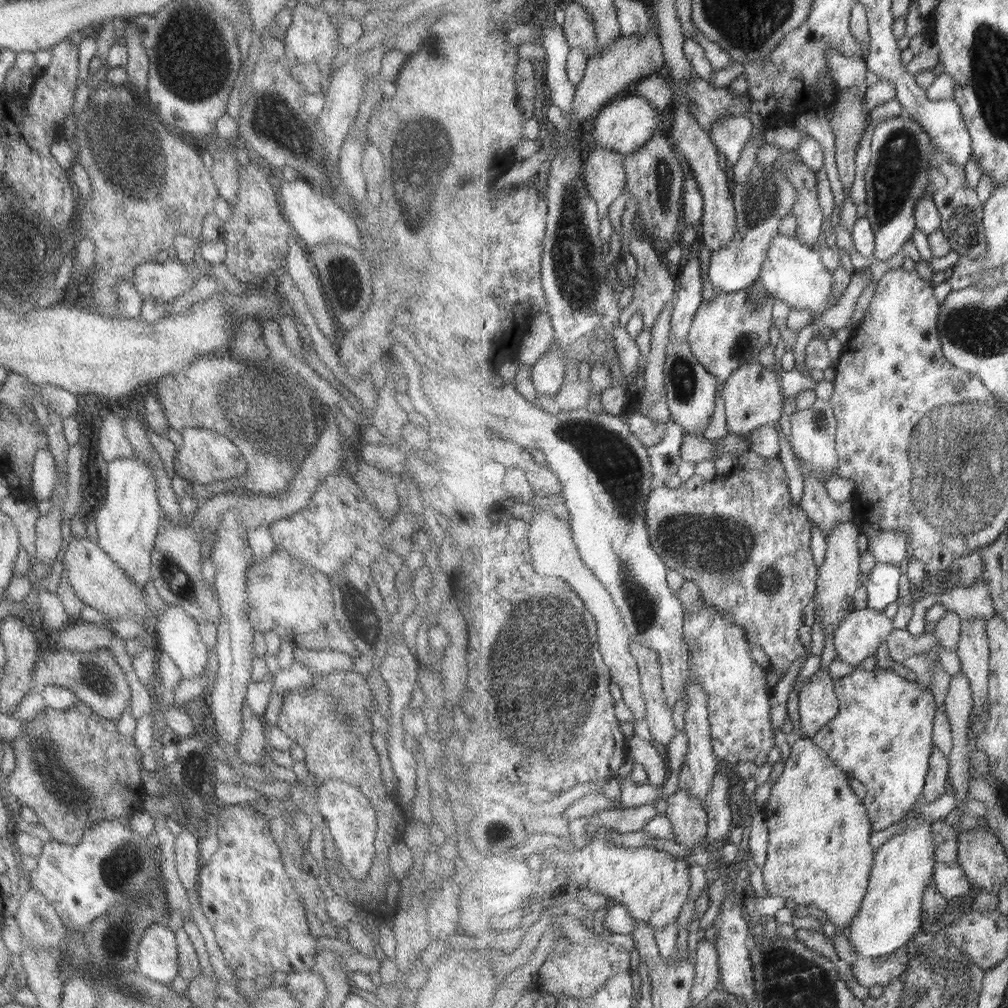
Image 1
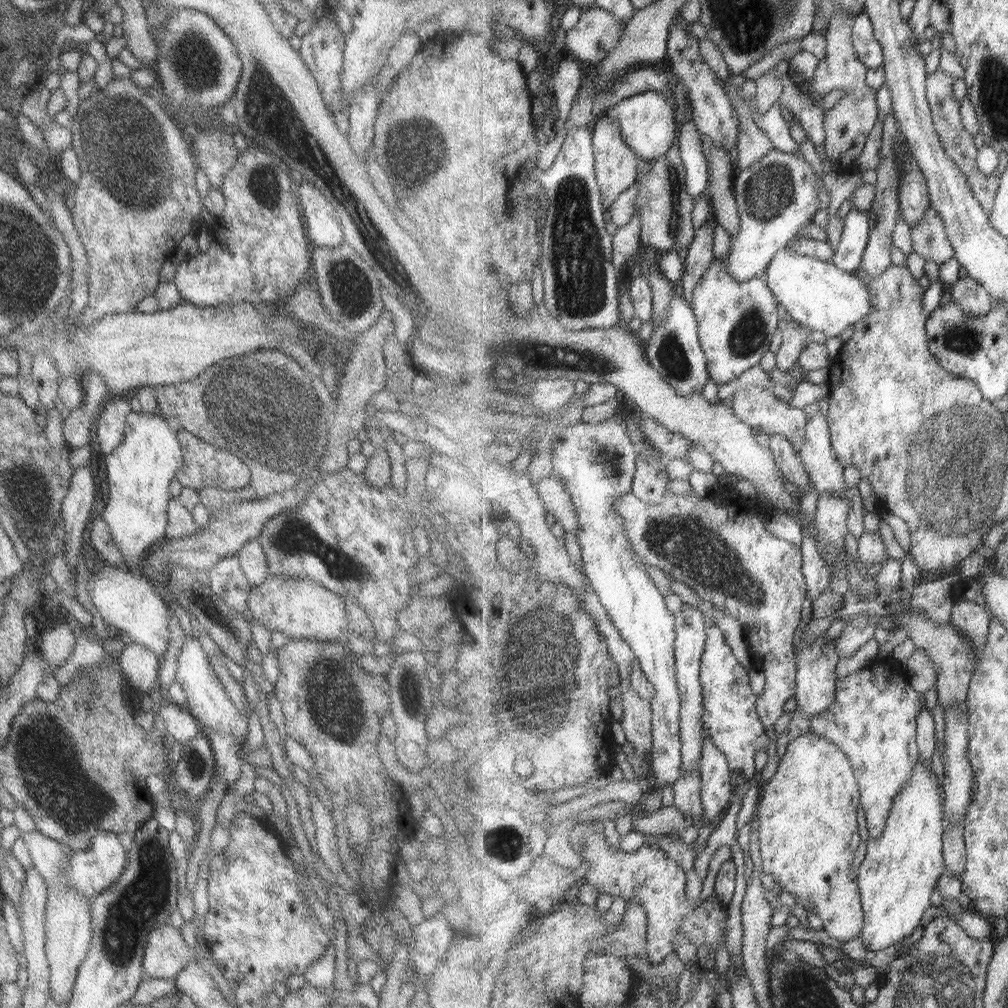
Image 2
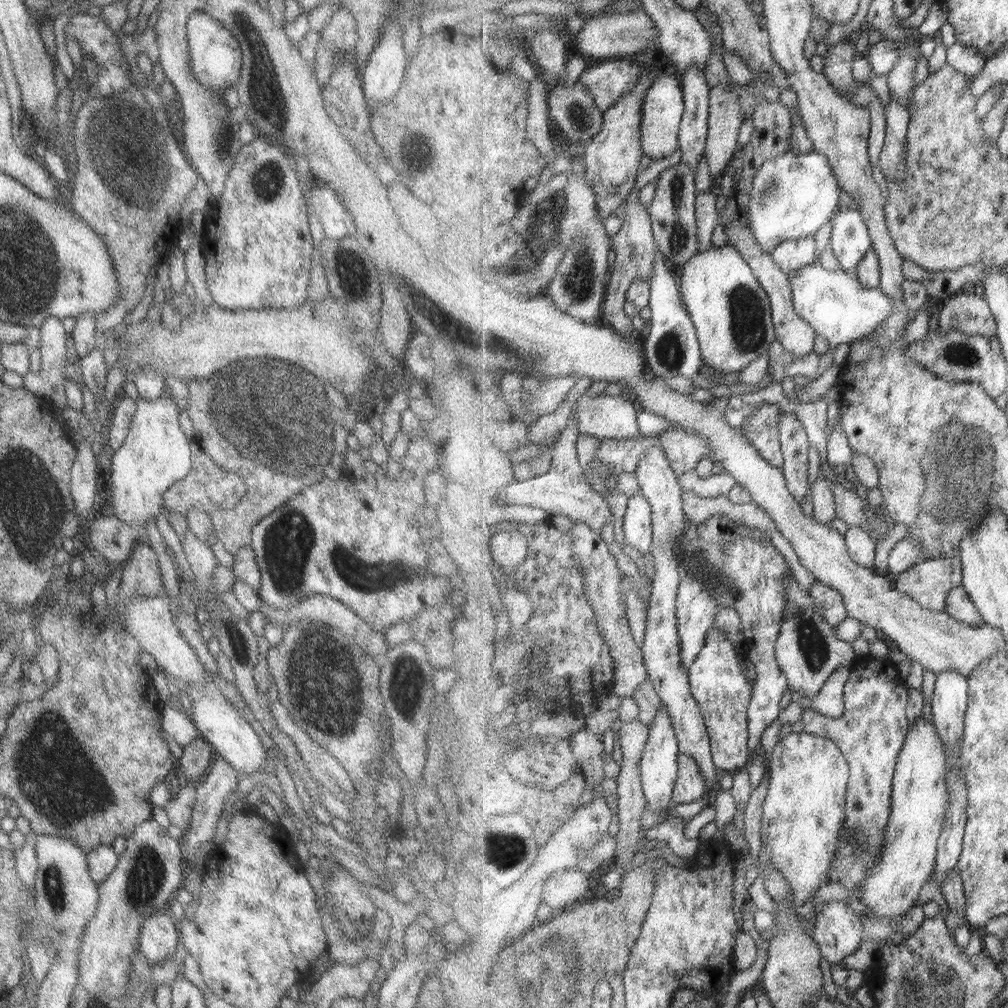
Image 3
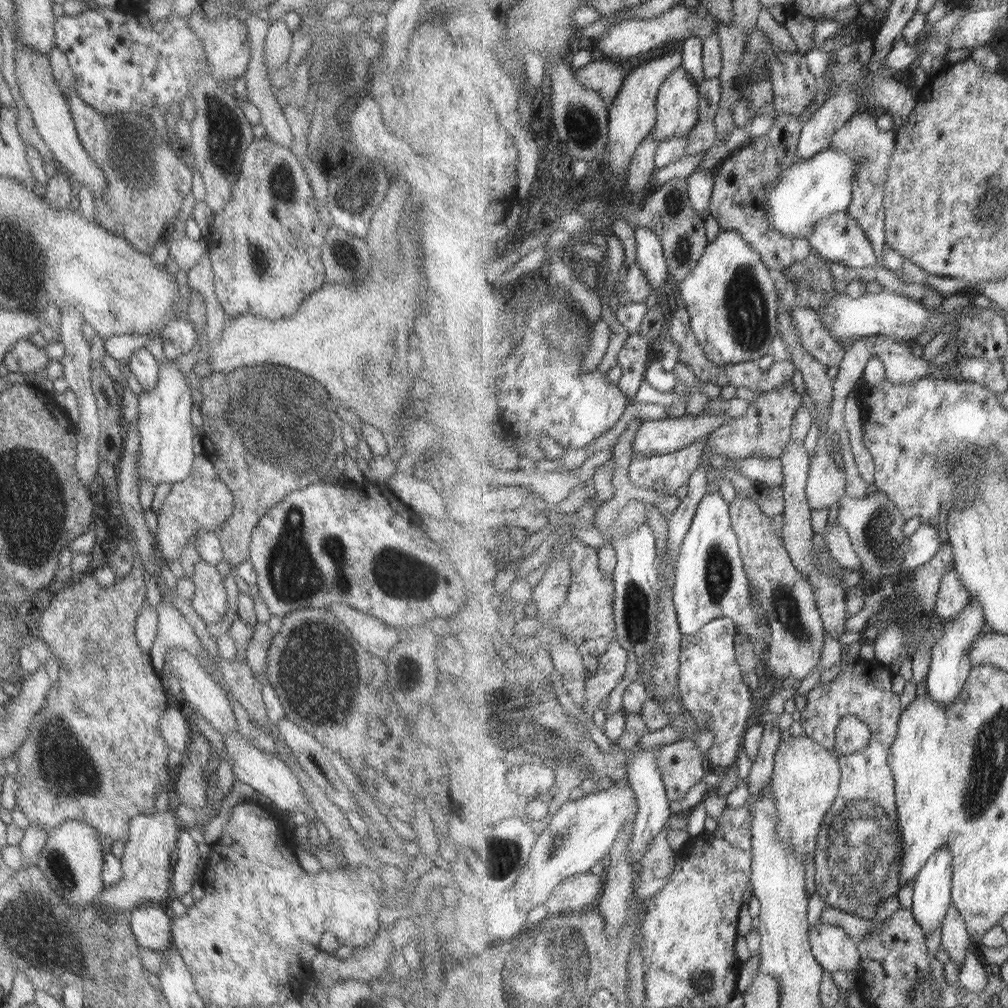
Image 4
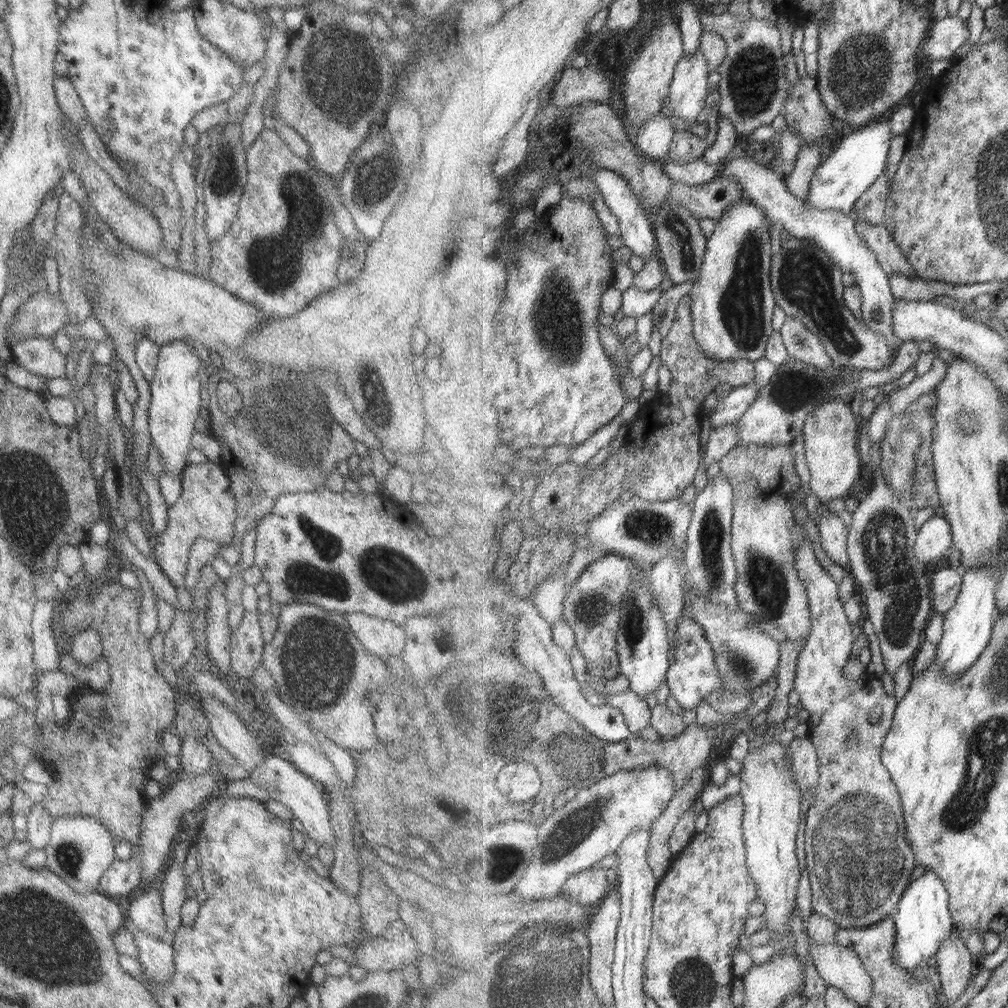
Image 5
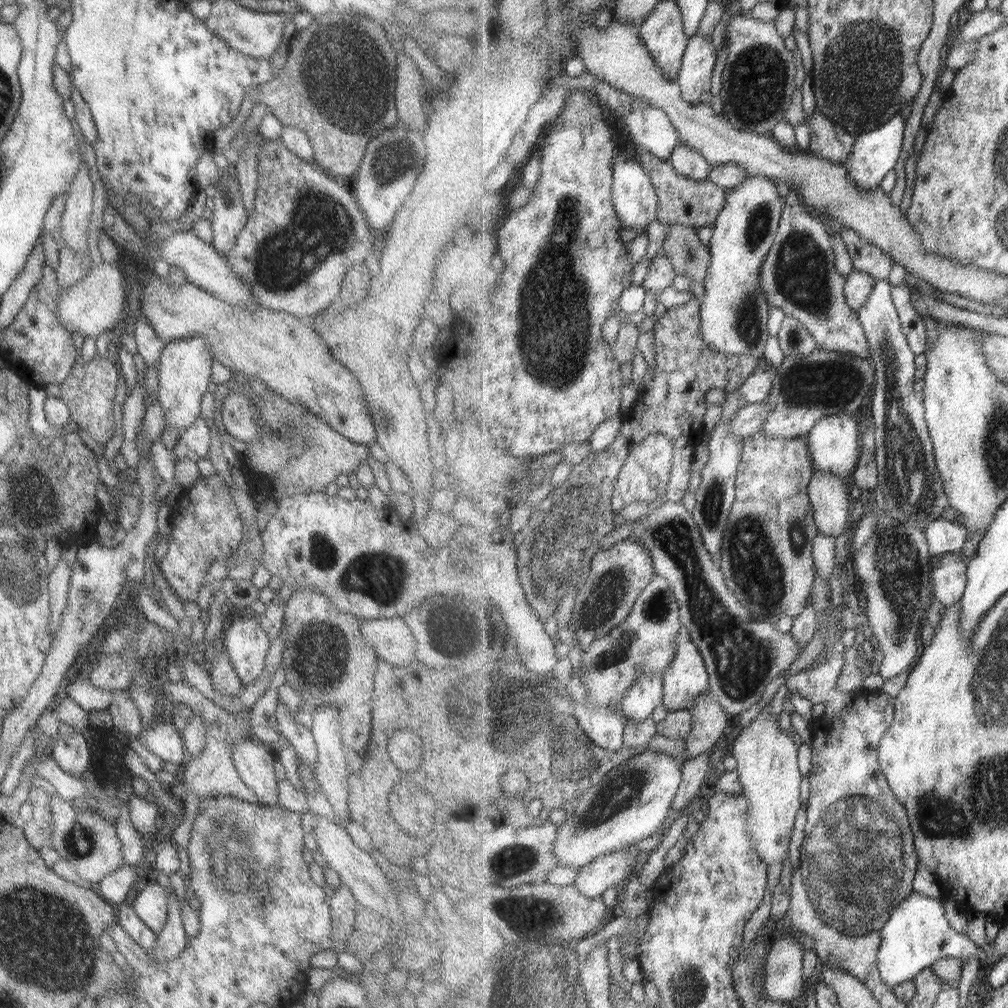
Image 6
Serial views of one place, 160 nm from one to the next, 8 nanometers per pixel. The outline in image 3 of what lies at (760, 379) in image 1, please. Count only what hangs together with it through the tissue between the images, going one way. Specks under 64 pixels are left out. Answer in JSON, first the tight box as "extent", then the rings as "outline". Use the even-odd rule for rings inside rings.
{"extent":[780,413,812,502],"outline":[[[784,413],[780,420],[783,444],[783,474],[795,500],[803,502],[810,498],[809,489],[809,446],[812,446],[804,424],[795,413]]]}

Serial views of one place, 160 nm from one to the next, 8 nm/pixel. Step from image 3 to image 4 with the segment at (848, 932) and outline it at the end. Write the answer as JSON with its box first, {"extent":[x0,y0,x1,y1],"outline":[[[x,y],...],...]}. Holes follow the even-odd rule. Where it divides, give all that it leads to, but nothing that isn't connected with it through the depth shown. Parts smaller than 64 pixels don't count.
{"extent":[810,922,862,975],"outline":[[[820,922],[810,928],[812,951],[826,972],[853,971],[859,975],[862,970],[862,955],[858,941],[851,938],[836,924]]]}

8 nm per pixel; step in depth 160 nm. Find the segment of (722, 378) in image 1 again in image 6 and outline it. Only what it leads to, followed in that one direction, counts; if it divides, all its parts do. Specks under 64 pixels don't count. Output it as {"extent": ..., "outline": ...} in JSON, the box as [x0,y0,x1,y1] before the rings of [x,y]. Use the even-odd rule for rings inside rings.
{"extent":[700,176,785,360],"outline":[[[764,176],[747,177],[737,188],[728,190],[726,208],[719,214],[714,224],[714,235],[709,246],[712,263],[703,282],[706,293],[700,307],[705,344],[715,352],[749,355],[758,360],[764,356],[770,340],[767,320],[771,304],[762,292],[760,272],[769,251],[774,246],[785,205],[785,200],[779,196],[777,186]]]}

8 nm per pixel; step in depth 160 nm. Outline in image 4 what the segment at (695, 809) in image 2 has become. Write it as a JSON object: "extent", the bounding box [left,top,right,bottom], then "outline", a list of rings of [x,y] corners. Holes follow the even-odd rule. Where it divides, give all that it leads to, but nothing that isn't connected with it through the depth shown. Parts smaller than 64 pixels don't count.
{"extent":[656,736,707,801],"outline":[[[689,736],[660,745],[656,761],[662,772],[667,796],[672,801],[683,800],[691,786],[701,782],[701,778],[707,774],[701,748]]]}

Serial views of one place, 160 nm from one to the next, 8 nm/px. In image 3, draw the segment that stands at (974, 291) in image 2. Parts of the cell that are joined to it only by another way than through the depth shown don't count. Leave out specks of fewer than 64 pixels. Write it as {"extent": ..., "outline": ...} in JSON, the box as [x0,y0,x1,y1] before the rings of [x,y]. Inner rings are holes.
{"extent":[937,288,998,338],"outline":[[[971,288],[942,301],[937,312],[941,334],[950,330],[987,338],[998,334],[998,322],[986,299],[972,292]]]}

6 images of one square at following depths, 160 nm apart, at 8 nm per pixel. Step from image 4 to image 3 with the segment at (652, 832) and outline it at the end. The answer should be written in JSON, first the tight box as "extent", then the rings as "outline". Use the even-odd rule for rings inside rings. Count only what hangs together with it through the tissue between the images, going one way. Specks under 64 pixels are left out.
{"extent":[640,706,681,816],"outline":[[[663,706],[654,722],[650,725],[650,737],[640,762],[641,780],[644,786],[645,798],[647,799],[646,808],[664,816],[674,800],[674,788],[679,774],[678,760],[681,754],[669,713],[666,706]]]}

